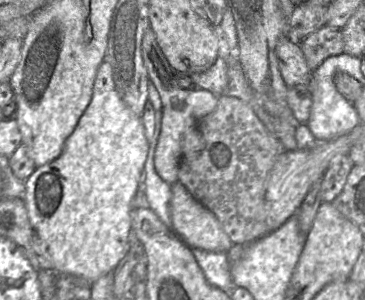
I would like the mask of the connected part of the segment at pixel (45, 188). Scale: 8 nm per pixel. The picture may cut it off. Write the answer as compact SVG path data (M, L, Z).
M104 60L98 70L93 87L92 99L79 119L79 122L66 139L61 155L54 161L36 168L25 181L25 204L29 219L35 232L45 241L48 253L53 261L55 270L81 279L92 284L101 276L113 272L120 261L130 249L129 235L132 229L132 201L137 194L140 183L143 180L144 166L148 156L150 143L145 134L145 127L141 116L135 114L120 97L113 77L113 69L109 62Z

